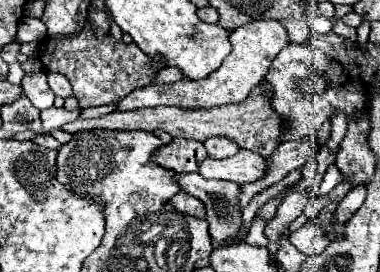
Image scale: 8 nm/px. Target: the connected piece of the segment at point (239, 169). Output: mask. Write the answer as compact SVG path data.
M240 149L236 155L226 159L206 157L198 167L198 173L206 179L226 179L238 185L260 179L264 171L266 171L266 159L246 149Z

